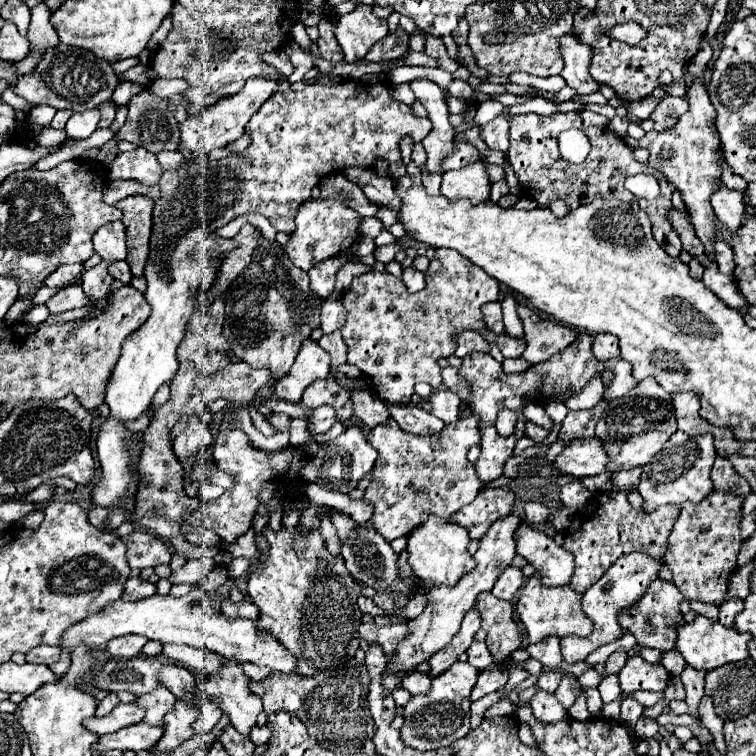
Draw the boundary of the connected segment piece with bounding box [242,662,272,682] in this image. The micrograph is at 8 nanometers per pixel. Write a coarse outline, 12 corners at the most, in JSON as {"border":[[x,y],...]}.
{"border":[[244,662],[244,672],[252,680],[264,680],[272,670]]}

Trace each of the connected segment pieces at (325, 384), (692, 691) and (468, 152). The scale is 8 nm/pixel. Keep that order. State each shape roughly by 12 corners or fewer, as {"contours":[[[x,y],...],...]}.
{"contours":[[[332,376],[314,380],[302,404],[332,404],[338,420],[352,416],[350,396]],[[686,666],[682,682],[688,712],[700,722],[698,704],[704,696],[704,670]],[[466,140],[444,160],[444,170],[456,170],[480,160],[480,152]]]}

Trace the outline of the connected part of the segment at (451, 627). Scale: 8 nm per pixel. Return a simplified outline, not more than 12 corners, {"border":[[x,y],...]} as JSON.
{"border":[[520,516],[496,520],[474,554],[476,568],[452,588],[432,586],[408,626],[384,688],[444,648],[478,594],[516,556]]}

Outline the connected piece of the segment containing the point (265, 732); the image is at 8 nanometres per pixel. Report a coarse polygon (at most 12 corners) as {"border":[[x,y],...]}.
{"border":[[254,726],[250,740],[256,746],[266,744],[270,730],[266,726]]}

